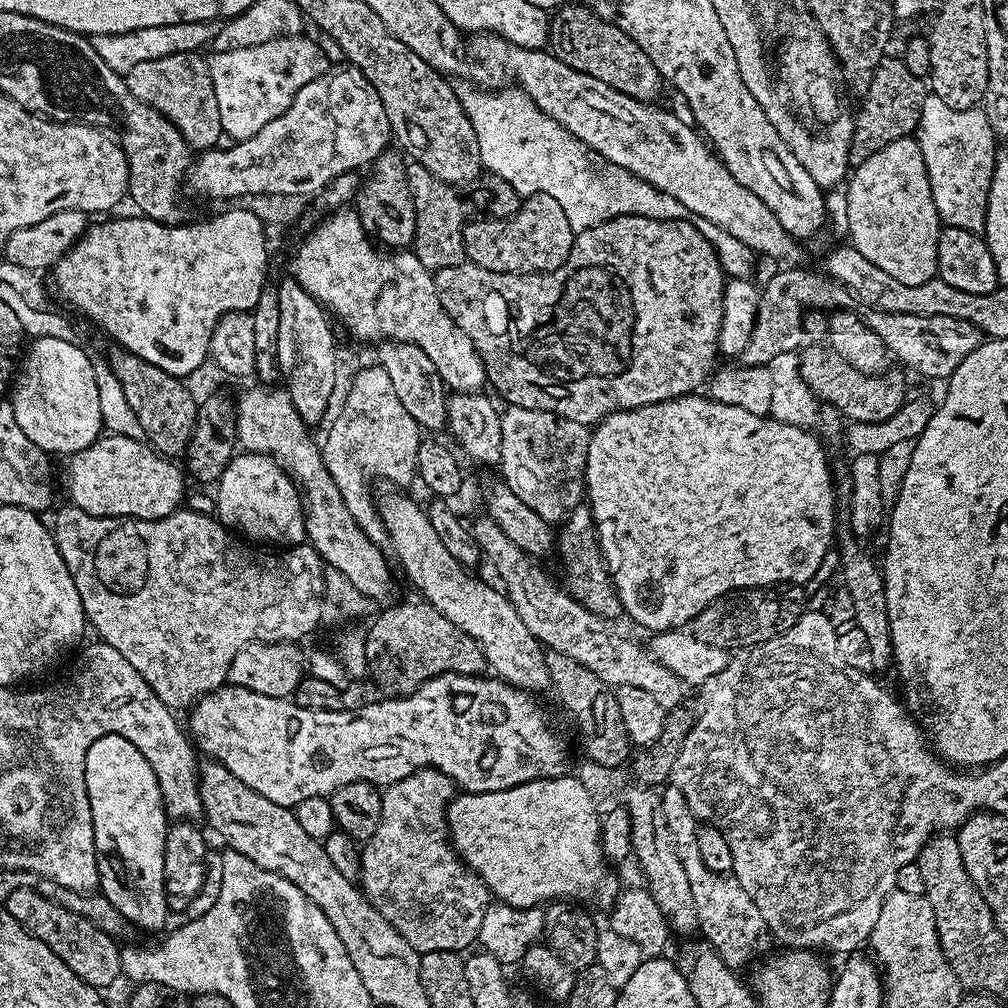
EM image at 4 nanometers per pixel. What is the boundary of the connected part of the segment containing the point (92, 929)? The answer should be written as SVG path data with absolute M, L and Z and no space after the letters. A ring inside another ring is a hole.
M25 886L12 892L6 902L6 910L11 916L31 936L46 942L46 946L50 946L50 950L54 950L54 954L58 954L58 958L62 958L62 962L66 962L66 966L70 966L70 970L74 970L74 974L78 974L78 978L91 988L105 990L116 979L121 979L121 949L116 948L117 941L94 926L94 922L90 922L85 916L66 910L62 905L41 895L38 890L30 888Z

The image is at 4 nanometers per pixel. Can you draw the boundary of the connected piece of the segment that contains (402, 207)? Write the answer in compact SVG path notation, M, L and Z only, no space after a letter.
M385 150L371 161L371 168L372 173L363 177L354 197L356 215L359 216L365 232L378 242L384 242L394 250L411 247L414 236L414 206L408 189L405 157L399 151Z

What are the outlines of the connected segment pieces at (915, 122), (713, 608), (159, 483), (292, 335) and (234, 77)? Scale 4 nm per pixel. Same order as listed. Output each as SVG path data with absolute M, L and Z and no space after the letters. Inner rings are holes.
M885 58L872 71L868 88L862 93L864 100L860 104L860 112L855 113L856 125L850 142L849 165L855 166L866 162L866 158L874 158L878 150L890 146L890 142L909 139L920 126L922 118L922 102L926 95L926 84L923 79L910 70L906 70L903 59Z
M738 588L729 595L721 596L692 619L692 636L698 638L698 642L729 650L751 650L757 644L770 642L770 638L778 638L778 634L790 630L790 626L800 620L806 604L792 596L779 596L776 592L779 591L768 588Z
M111 434L99 437L90 447L86 447L82 451L71 455L67 459L67 466L64 470L64 488L67 496L70 498L69 503L78 509L83 510L94 517L122 517L137 520L161 520L164 517L171 516L173 512L181 507L181 500L184 496L184 474L183 471L177 466L172 465L169 459L157 454L155 449L152 449L147 443L138 441L136 439L126 438L125 436L114 436Z
M294 278L287 279L276 288L279 294L278 334L274 345L276 361L285 389L298 414L308 426L314 426L323 420L332 392L335 393L337 389L335 376L338 363L334 336L330 330L329 317L322 311L321 305L306 294Z
M281 34L276 40L250 46L248 49L229 48L225 52L211 53L208 69L214 82L214 98L218 98L220 127L225 137L232 136L233 141L238 141L258 134L258 130L262 130L266 122L274 122L274 118L278 118L288 109L290 102L296 97L296 92L302 90L306 82L318 78L329 67L323 50L306 37L304 34L297 36Z

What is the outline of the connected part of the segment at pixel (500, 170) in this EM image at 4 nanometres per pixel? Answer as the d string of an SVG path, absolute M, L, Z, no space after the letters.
M476 90L480 92L468 92L463 93L462 103L464 106L464 113L469 118L470 126L474 128L474 134L481 146L484 146L484 164L485 167L490 169L491 175L502 178L513 187L516 193L519 193L521 197L527 198L530 196L549 196L554 198L554 202L558 202L558 206L562 206L562 210L566 210L566 218L570 220L570 226L574 230L581 228L593 228L598 226L602 222L607 220L613 220L619 216L641 216L642 218L654 218L655 220L678 220L681 219L682 209L680 204L674 198L670 198L670 194L665 192L659 192L654 186L650 186L646 181L638 179L636 176L629 176L627 172L623 170L612 170L606 180L594 180L590 178L589 174L580 170L580 156L572 149L574 146L574 140L564 129L560 128L556 122L549 118L549 116L540 111L525 92L519 90Z

